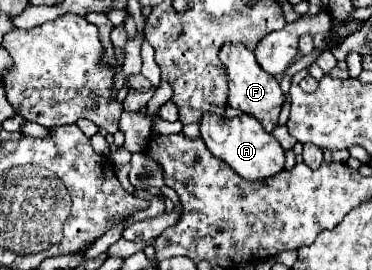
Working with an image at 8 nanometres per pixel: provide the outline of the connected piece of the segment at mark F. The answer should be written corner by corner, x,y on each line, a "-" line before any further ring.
226,43
220,49
220,61
222,61
222,65
226,69
226,75
228,75
228,89
230,89
228,105
234,107
234,109
242,109
244,113
256,115
256,119
264,125
264,129
272,131
278,125
278,115
280,115
282,101
284,101
278,81
272,75
268,75
256,63
254,53
250,53
250,49
246,49
244,45

